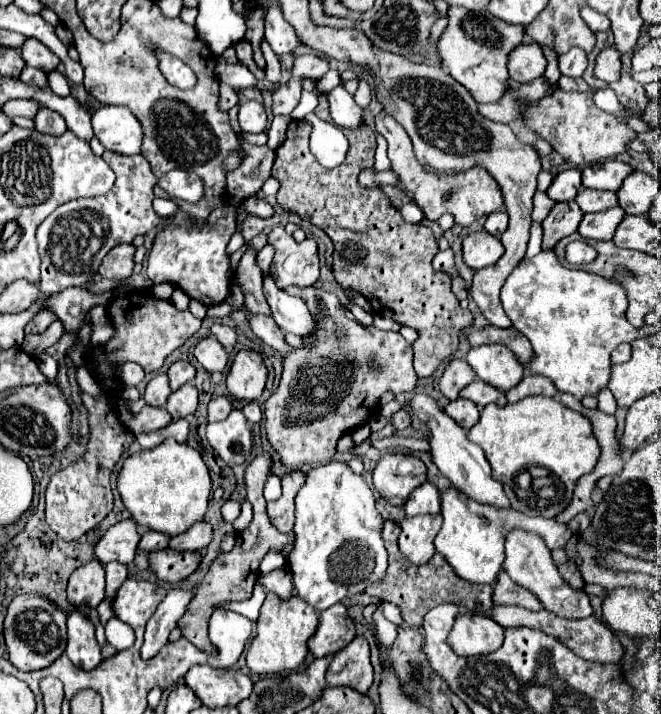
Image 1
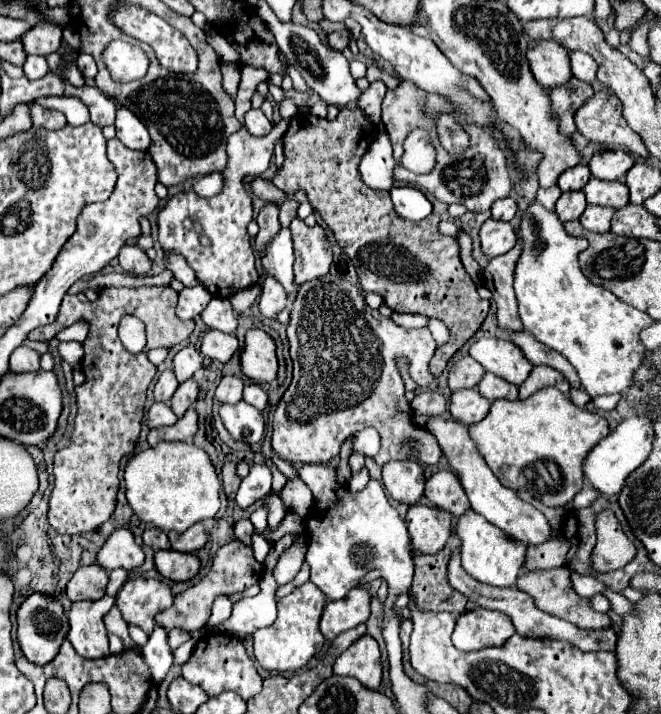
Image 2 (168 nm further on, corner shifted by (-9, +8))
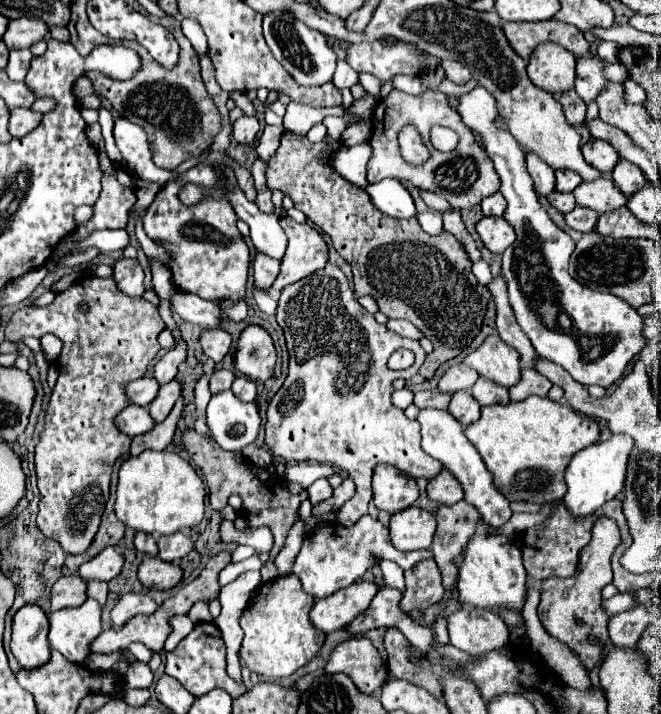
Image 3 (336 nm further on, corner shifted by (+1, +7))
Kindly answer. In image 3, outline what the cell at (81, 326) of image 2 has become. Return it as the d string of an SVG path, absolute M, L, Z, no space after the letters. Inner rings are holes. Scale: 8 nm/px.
M46 334L40 339L42 353L44 353L44 359L48 365L52 365L62 349L62 341L58 341L58 337L52 334Z

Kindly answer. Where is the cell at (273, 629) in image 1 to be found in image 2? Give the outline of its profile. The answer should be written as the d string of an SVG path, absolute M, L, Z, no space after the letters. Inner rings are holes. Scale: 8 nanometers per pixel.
M306 582L298 586L290 596L282 598L278 602L278 618L272 626L256 630L254 636L254 656L266 670L298 670L306 666L306 662L320 652L324 646L324 636L318 630L318 622L322 616L322 610L326 606L326 596L312 584Z

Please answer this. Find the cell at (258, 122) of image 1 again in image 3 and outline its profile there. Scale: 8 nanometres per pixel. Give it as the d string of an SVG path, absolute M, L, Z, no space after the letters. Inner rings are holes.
M242 115L236 123L234 123L234 139L242 145L252 145L256 141L256 133L258 133L260 125L256 121L256 117L248 117L248 115Z

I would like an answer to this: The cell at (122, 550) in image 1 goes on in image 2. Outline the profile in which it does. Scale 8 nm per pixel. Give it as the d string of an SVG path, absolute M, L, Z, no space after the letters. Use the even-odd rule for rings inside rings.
M120 526L108 536L102 550L98 552L96 562L102 568L106 568L108 572L116 570L116 568L134 570L136 566L140 566L144 562L144 552L136 544L130 526Z

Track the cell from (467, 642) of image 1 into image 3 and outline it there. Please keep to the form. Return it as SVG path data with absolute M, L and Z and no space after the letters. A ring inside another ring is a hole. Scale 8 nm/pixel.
M462 607L448 617L450 645L468 655L482 655L508 645L508 625L488 609Z

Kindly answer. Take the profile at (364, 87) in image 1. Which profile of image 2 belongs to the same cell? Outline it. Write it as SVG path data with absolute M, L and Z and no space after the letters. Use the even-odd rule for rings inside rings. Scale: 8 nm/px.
M376 80L370 84L368 90L362 92L360 100L358 100L358 106L366 112L366 116L378 124L380 122L380 104L382 104L382 98L386 94L386 84L382 80Z

